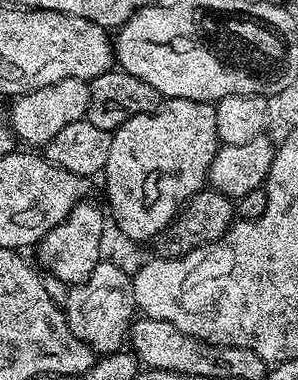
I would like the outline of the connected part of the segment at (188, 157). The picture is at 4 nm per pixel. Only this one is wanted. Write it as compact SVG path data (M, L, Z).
M164 99L156 112L137 114L111 133L109 162L105 162L101 181L107 187L109 216L131 240L154 241L175 221L189 198L203 191L209 166L220 147L214 103L206 100Z

